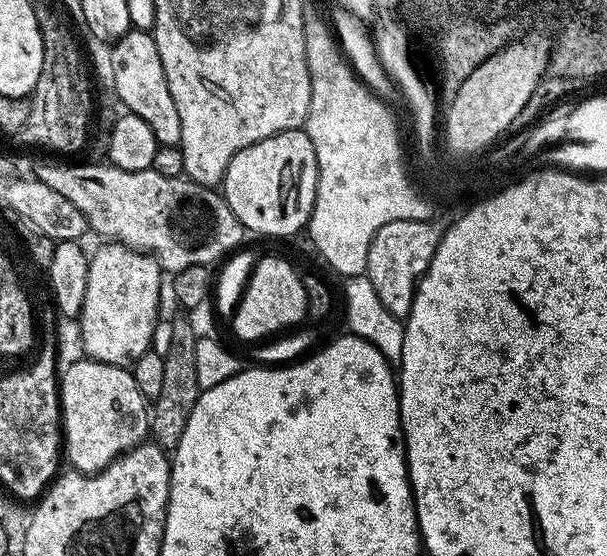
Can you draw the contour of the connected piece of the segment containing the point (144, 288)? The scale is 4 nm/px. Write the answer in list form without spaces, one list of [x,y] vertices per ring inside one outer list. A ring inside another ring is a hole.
[[[106,241],[98,252],[90,255],[88,269],[88,289],[84,293],[82,314],[76,326],[82,330],[82,347],[87,356],[101,363],[117,367],[133,368],[134,362],[146,351],[151,350],[153,329],[160,320],[158,302],[162,299],[162,278],[164,272],[158,260],[141,251],[133,251],[123,243]]]

